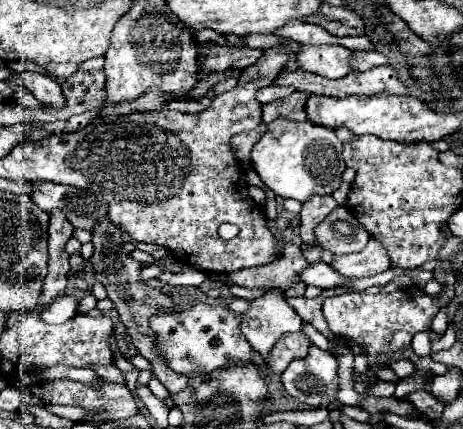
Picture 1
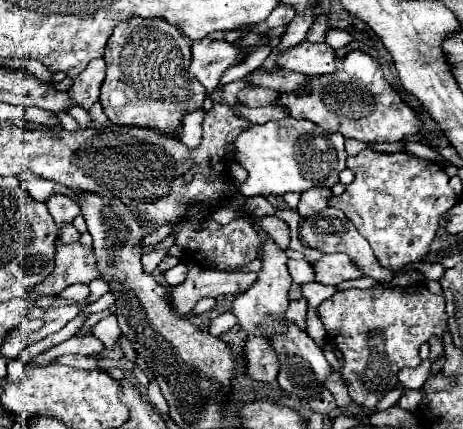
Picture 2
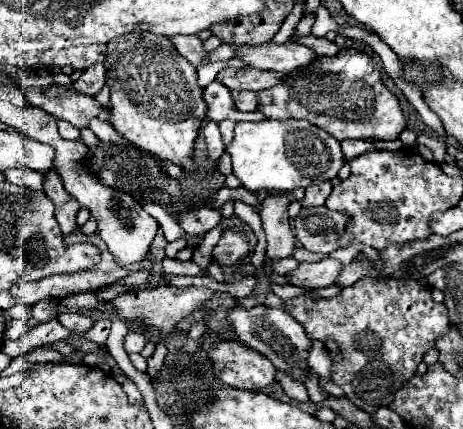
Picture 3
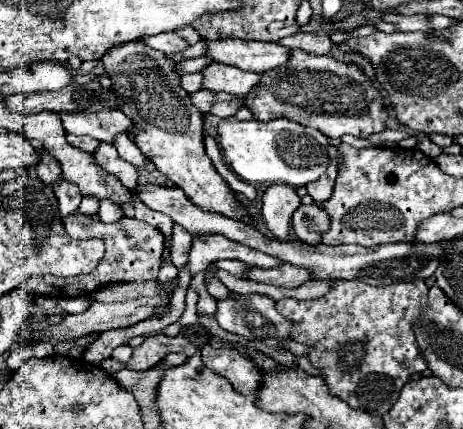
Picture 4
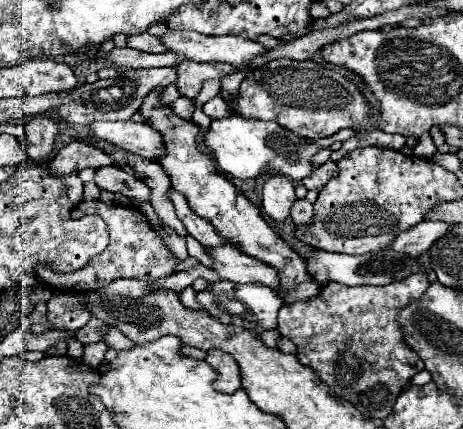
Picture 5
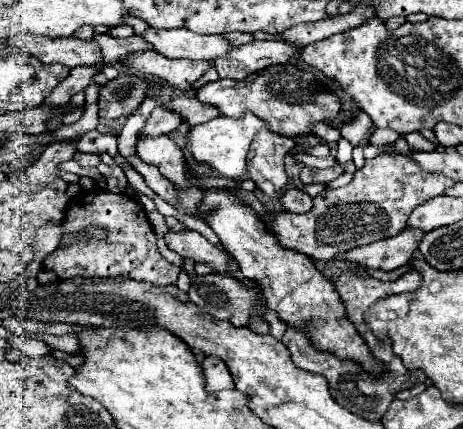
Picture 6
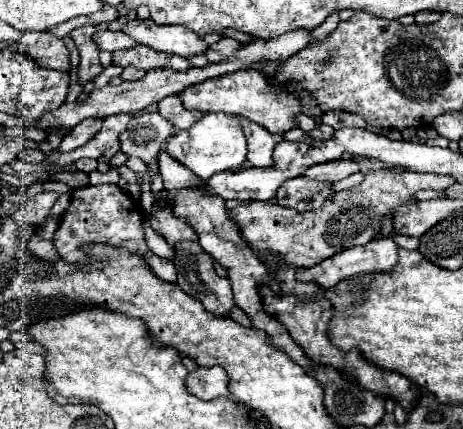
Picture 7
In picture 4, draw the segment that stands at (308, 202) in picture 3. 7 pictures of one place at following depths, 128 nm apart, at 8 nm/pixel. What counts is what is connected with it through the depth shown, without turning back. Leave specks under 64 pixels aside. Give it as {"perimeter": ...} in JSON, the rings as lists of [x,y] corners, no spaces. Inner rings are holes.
{"perimeter":[[[330,160],[330,164],[328,164],[326,172],[324,172],[316,182],[306,184],[306,190],[308,190],[308,194],[314,198],[314,202],[316,202],[316,204],[320,204],[320,202],[324,202],[324,200],[328,200],[328,198],[330,198],[332,188],[334,188],[334,180],[336,180],[336,174],[338,174],[336,162],[334,162],[334,160]]]}

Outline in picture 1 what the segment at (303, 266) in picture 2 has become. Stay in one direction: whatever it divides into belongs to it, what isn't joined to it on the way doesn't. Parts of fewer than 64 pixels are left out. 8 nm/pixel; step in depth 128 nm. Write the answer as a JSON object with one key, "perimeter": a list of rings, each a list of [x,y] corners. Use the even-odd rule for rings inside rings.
{"perimeter":[[[314,262],[314,264],[308,264],[308,268],[304,268],[304,272],[300,274],[300,280],[306,284],[306,286],[318,286],[318,288],[334,288],[334,286],[340,286],[342,282],[348,282],[350,278],[340,278],[336,274],[336,270],[324,262]]]}

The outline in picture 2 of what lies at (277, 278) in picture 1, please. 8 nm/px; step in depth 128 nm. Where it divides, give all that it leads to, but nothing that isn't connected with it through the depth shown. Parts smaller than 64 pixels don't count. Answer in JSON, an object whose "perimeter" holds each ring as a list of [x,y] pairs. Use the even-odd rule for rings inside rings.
{"perimeter":[[[186,262],[188,276],[182,284],[174,286],[168,292],[168,302],[180,316],[190,316],[200,298],[218,298],[224,294],[246,292],[254,282],[256,274],[248,272],[220,272],[220,270],[202,270],[194,262]]]}

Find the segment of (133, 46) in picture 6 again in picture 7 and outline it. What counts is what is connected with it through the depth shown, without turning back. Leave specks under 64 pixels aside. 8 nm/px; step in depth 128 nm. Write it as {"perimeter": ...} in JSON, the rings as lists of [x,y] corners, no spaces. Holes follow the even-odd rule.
{"perimeter":[[[98,30],[92,40],[98,44],[100,50],[108,50],[108,52],[116,52],[116,50],[126,50],[132,48],[136,42],[126,36],[124,32],[112,32],[112,30]]]}

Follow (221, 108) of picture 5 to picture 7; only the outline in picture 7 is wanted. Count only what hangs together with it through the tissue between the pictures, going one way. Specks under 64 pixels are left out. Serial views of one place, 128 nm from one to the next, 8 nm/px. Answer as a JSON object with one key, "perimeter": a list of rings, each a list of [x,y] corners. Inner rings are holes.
{"perimeter":[[[168,96],[168,98],[160,100],[158,102],[158,112],[160,112],[160,116],[164,116],[178,130],[186,130],[196,120],[202,118],[202,112],[198,112],[198,110],[186,110],[182,106],[182,102],[180,102],[178,96]]]}

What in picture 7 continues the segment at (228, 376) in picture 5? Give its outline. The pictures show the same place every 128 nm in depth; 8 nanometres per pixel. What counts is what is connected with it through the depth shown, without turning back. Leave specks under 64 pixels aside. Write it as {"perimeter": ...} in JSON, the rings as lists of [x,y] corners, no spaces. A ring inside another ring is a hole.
{"perimeter":[[[198,368],[186,376],[186,388],[192,396],[200,400],[212,400],[220,396],[230,396],[228,374],[224,368]]]}

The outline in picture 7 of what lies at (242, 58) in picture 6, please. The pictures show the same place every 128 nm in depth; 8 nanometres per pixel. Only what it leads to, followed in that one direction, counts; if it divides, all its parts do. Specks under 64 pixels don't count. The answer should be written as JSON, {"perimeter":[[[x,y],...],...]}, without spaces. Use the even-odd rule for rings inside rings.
{"perimeter":[[[222,38],[220,42],[216,42],[216,44],[208,46],[208,52],[204,52],[204,54],[206,54],[208,62],[220,62],[220,60],[224,60],[224,58],[232,56],[234,52],[242,50],[240,46],[242,46],[242,44],[240,44],[240,42],[236,42],[236,40],[232,40],[232,38]]]}

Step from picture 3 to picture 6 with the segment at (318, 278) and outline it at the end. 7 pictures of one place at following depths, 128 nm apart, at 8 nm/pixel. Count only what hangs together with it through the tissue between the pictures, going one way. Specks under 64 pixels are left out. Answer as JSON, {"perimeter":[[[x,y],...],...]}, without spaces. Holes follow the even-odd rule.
{"perimeter":[[[168,230],[164,236],[166,244],[170,250],[174,250],[176,254],[180,254],[182,258],[190,258],[194,262],[202,262],[208,264],[216,270],[216,274],[228,276],[228,254],[218,250],[214,244],[210,244],[202,234],[192,232],[192,230],[182,230],[182,232],[174,232]]]}

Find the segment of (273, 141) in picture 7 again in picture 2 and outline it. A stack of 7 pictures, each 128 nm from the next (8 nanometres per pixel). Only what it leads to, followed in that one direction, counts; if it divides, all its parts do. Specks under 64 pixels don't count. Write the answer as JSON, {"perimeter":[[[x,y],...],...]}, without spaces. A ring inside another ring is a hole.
{"perimeter":[[[266,236],[264,244],[262,244],[262,268],[258,272],[258,280],[256,280],[256,284],[252,284],[252,288],[238,294],[232,304],[232,312],[240,320],[242,328],[252,336],[260,336],[262,330],[266,330],[266,332],[284,332],[286,330],[282,318],[288,308],[288,290],[292,286],[292,278],[288,274],[286,260],[288,258],[286,258],[284,250],[280,250],[276,246],[276,242],[270,236]],[[272,316],[278,316],[278,320],[274,320]]]}

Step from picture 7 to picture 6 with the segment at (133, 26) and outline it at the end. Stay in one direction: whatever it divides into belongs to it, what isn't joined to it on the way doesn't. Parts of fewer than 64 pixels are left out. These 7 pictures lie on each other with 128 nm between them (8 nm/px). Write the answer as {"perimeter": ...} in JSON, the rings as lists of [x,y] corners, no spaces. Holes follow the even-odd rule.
{"perimeter":[[[148,28],[142,34],[148,44],[154,46],[156,52],[168,58],[186,58],[186,60],[216,60],[232,48],[232,44],[222,36],[204,36],[196,32],[188,32],[186,28],[176,30],[158,30]]]}

